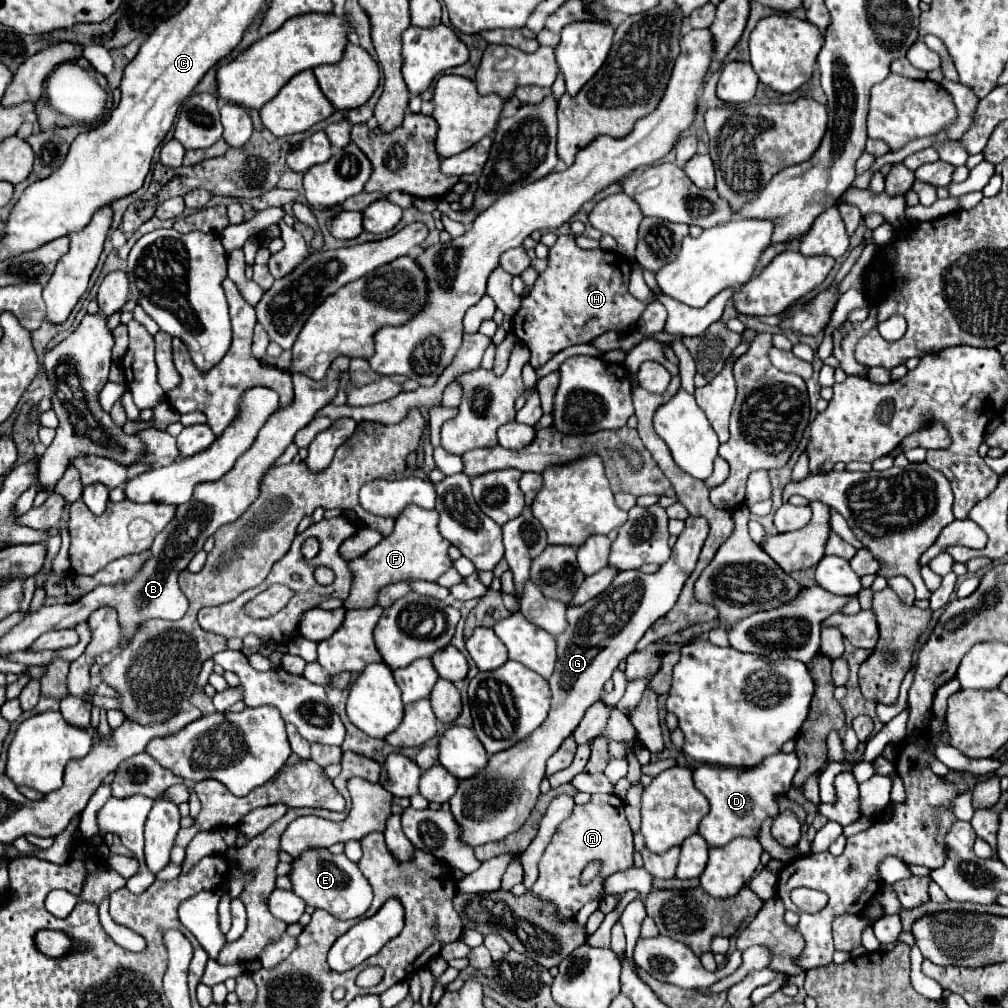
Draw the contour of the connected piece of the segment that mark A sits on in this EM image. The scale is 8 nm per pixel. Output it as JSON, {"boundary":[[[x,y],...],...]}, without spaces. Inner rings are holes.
{"boundary":[[[593,794],[591,800],[583,806],[575,806],[573,814],[557,828],[551,844],[545,848],[545,854],[539,860],[539,878],[533,884],[531,892],[555,906],[555,916],[563,922],[573,918],[581,906],[591,900],[597,900],[603,890],[607,876],[627,870],[633,866],[633,832],[625,818],[623,800],[615,794]],[[589,860],[601,860],[601,874],[587,886],[579,884],[579,874]]]}

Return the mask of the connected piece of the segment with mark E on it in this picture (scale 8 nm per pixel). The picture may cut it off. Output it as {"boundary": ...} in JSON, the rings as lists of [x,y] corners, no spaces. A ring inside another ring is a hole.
{"boundary":[[[305,850],[303,856],[291,862],[289,880],[293,892],[305,900],[307,906],[323,908],[339,920],[353,920],[367,912],[373,900],[371,884],[359,874],[357,864],[353,864],[345,854],[331,854],[329,850]]]}

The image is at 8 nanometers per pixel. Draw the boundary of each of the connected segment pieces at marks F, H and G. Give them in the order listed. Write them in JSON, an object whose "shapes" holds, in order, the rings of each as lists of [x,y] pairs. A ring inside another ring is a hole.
{"shapes":[[[[407,506],[399,518],[395,520],[395,530],[389,538],[381,540],[377,546],[373,546],[363,558],[349,560],[349,570],[353,574],[353,584],[347,600],[343,602],[343,608],[367,608],[377,604],[379,590],[391,582],[401,580],[427,580],[437,582],[441,574],[445,574],[453,562],[447,554],[449,542],[439,534],[439,516],[435,510],[421,510],[419,506]]],[[[573,234],[559,236],[557,244],[549,248],[547,270],[539,274],[531,294],[513,316],[513,332],[531,350],[533,368],[543,366],[563,348],[587,344],[605,332],[633,332],[647,304],[627,292],[629,274],[631,264],[623,254],[601,248],[583,250],[575,244]]],[[[687,518],[685,530],[679,534],[671,558],[655,574],[643,574],[639,570],[621,572],[597,598],[581,606],[569,606],[569,626],[561,636],[557,636],[557,664],[555,674],[549,678],[553,704],[543,726],[523,742],[511,746],[511,750],[493,754],[485,776],[479,772],[475,778],[461,780],[457,794],[449,802],[451,814],[461,828],[459,840],[463,844],[475,848],[503,840],[507,834],[513,834],[523,826],[539,798],[539,784],[545,776],[547,758],[559,750],[569,734],[573,734],[585,710],[601,698],[603,684],[611,678],[617,664],[635,650],[637,640],[647,632],[647,628],[675,606],[683,582],[695,568],[705,538],[707,520]]]]}

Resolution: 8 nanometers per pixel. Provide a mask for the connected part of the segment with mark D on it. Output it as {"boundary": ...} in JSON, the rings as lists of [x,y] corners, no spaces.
{"boundary":[[[779,752],[765,758],[759,766],[739,770],[739,768],[721,768],[721,766],[699,766],[693,772],[695,786],[705,794],[711,804],[709,814],[699,824],[699,834],[707,840],[709,846],[725,846],[727,842],[743,836],[757,838],[763,820],[779,814],[775,796],[785,794],[791,786],[791,780],[799,768],[799,758],[795,752]]]}

